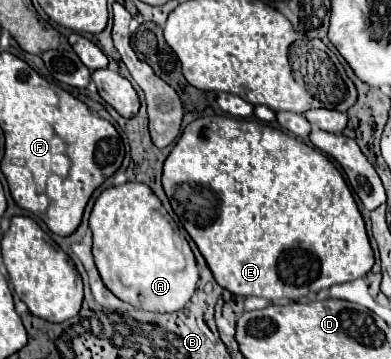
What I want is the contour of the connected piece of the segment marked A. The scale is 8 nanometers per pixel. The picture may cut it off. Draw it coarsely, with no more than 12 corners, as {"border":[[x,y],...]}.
{"border":[[140,182],[106,188],[90,214],[104,286],[176,312],[194,254]]}

